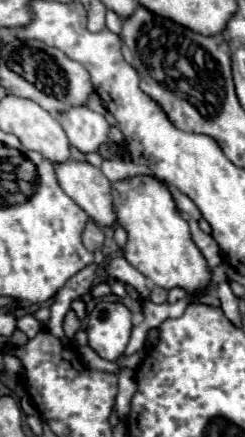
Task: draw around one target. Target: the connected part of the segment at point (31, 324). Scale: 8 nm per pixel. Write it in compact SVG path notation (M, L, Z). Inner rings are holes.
M26 314L17 319L17 328L19 330L23 330L23 332L29 338L29 334L35 334L37 330L40 331L40 323L33 314Z

